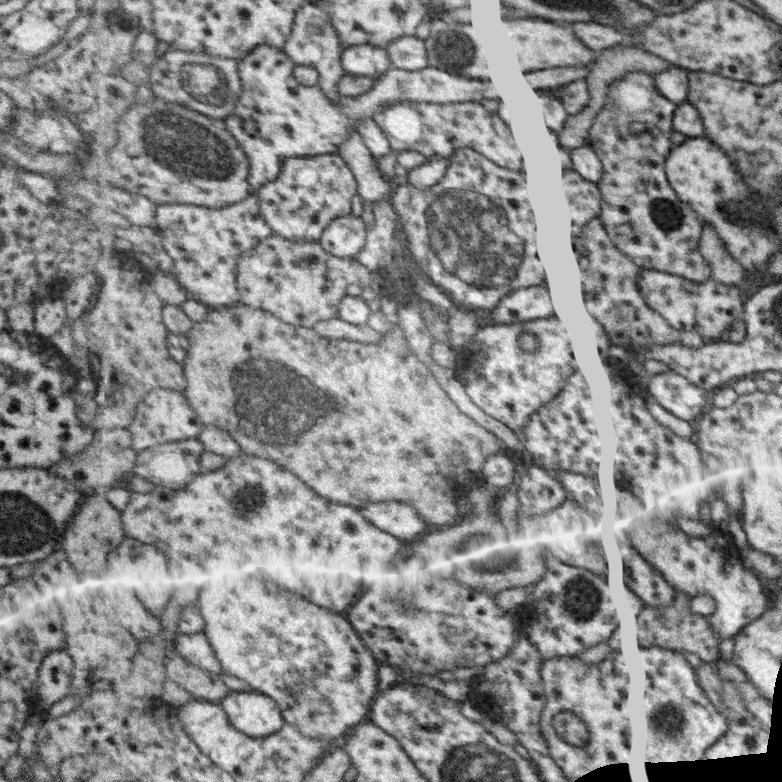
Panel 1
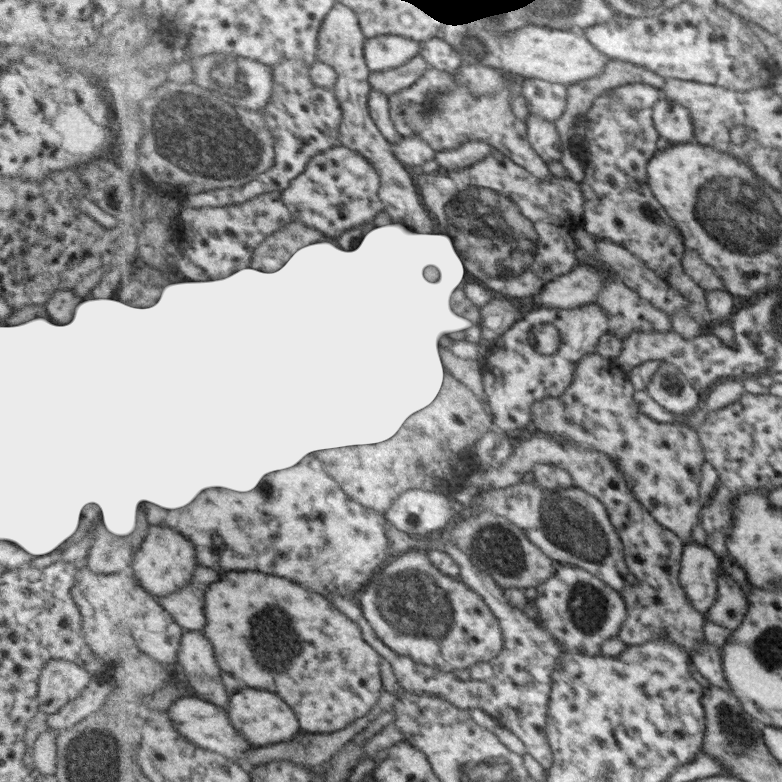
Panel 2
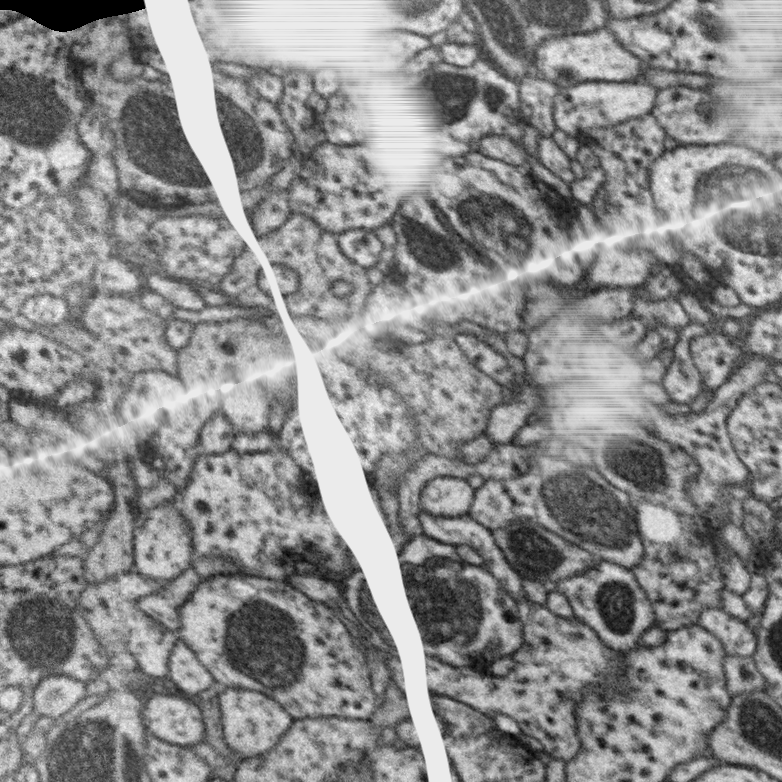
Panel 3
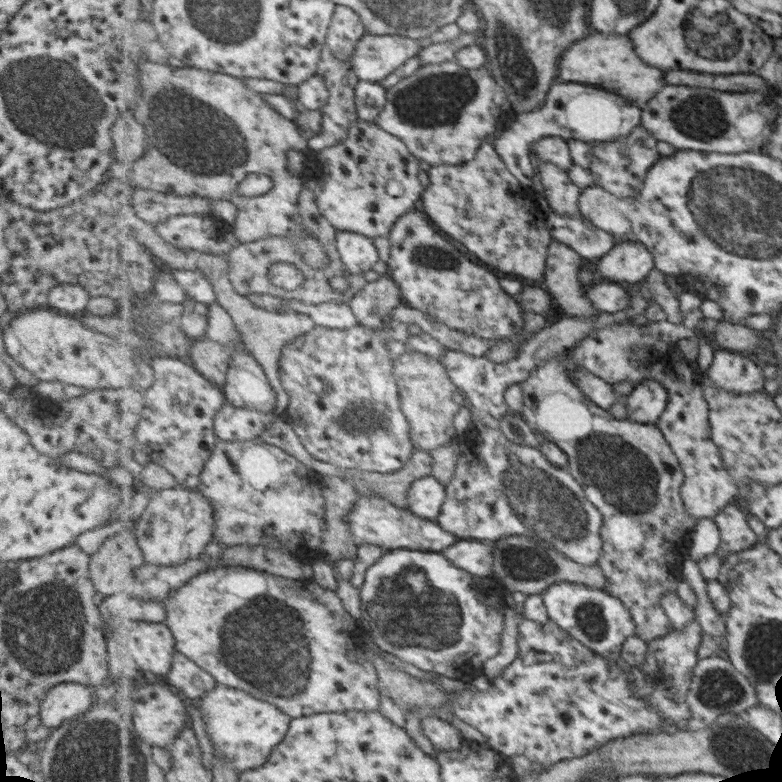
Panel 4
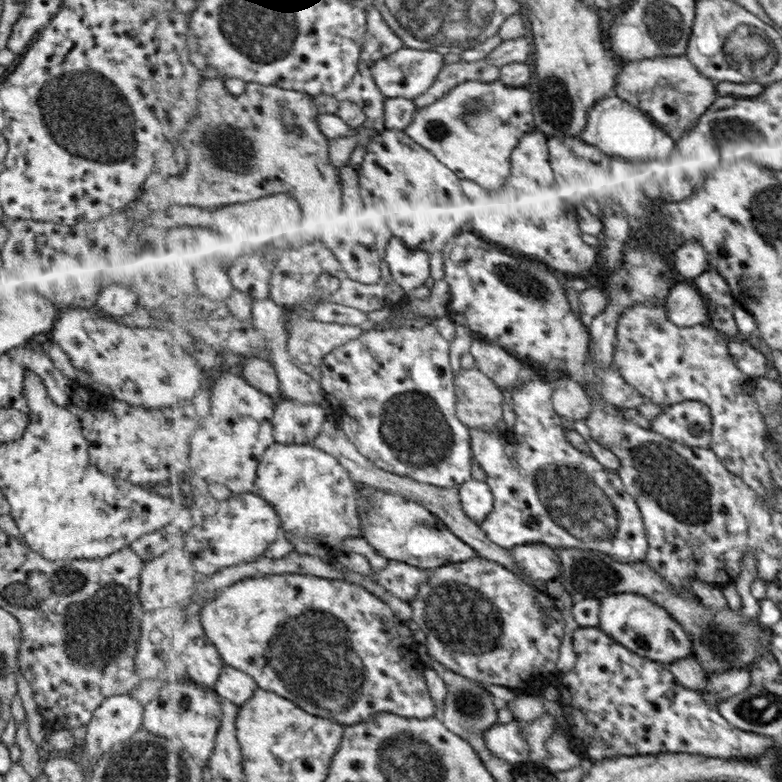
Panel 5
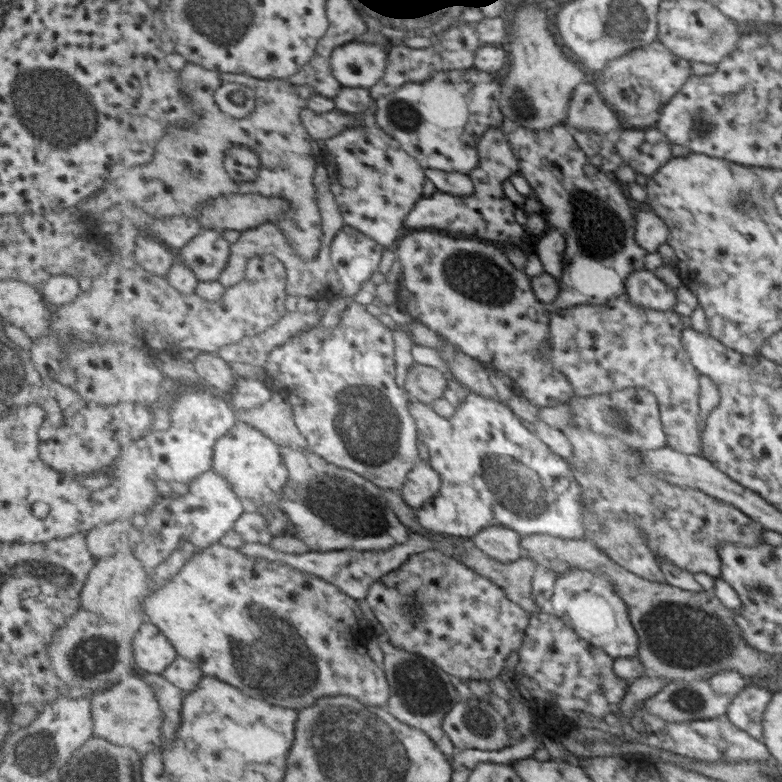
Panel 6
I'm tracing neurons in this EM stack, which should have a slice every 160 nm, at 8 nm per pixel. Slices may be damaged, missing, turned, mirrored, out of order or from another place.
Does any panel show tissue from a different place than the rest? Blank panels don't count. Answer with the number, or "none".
none

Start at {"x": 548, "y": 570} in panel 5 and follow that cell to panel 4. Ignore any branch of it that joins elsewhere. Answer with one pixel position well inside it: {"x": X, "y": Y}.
{"x": 477, "y": 558}

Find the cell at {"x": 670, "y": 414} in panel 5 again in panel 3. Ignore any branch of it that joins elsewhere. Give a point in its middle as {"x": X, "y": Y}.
{"x": 684, "y": 381}

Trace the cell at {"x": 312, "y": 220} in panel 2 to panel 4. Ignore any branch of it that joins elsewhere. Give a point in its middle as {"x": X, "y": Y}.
{"x": 352, "y": 186}

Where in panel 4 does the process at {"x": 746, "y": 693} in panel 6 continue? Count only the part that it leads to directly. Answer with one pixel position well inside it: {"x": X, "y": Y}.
{"x": 771, "y": 724}

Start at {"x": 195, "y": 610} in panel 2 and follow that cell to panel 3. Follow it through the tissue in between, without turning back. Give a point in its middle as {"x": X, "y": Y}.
{"x": 164, "y": 606}

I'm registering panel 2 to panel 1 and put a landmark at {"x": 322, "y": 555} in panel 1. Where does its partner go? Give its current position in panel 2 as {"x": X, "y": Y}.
{"x": 345, "y": 547}

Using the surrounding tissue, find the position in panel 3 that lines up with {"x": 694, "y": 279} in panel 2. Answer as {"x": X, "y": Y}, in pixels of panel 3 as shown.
{"x": 706, "y": 275}

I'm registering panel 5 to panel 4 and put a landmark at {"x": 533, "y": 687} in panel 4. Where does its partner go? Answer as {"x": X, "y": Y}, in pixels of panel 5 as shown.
{"x": 582, "y": 698}

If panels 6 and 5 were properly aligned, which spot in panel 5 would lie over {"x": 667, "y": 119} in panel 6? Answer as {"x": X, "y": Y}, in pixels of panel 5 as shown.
{"x": 704, "y": 135}

